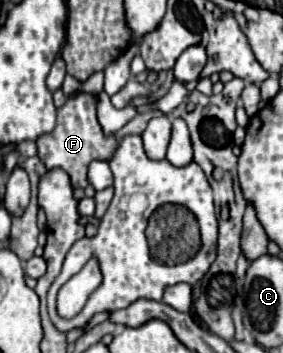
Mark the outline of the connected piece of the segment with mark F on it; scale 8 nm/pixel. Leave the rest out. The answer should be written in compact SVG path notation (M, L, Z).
M80 92L76 96L70 96L62 108L58 108L56 126L52 132L42 134L36 140L38 146L38 158L44 162L46 170L62 168L74 188L86 188L86 170L92 160L110 160L118 148L116 136L104 136L98 120L96 120L96 96Z

